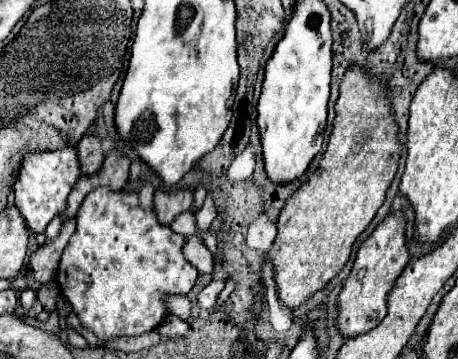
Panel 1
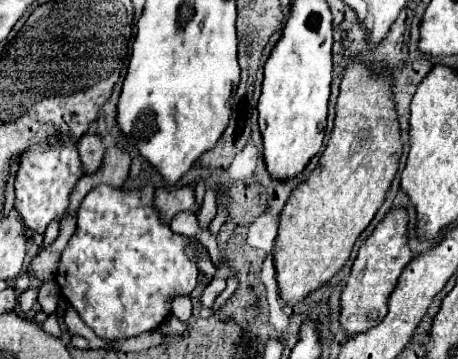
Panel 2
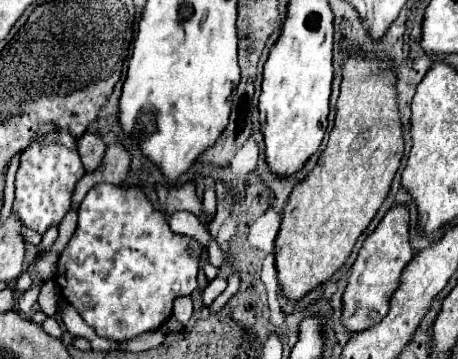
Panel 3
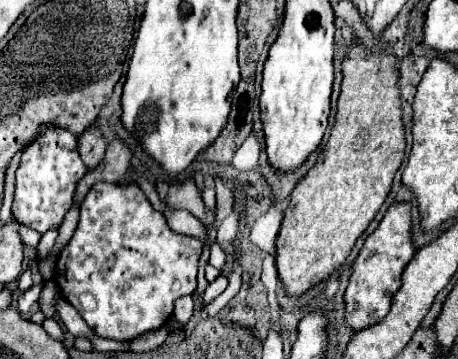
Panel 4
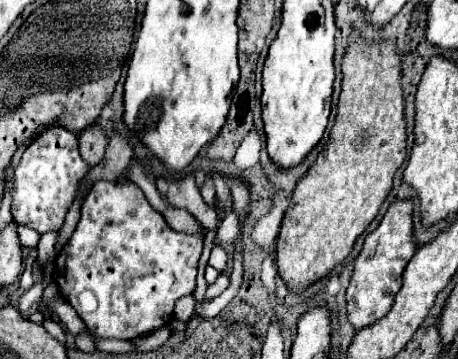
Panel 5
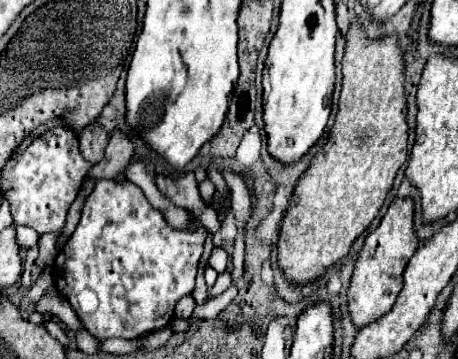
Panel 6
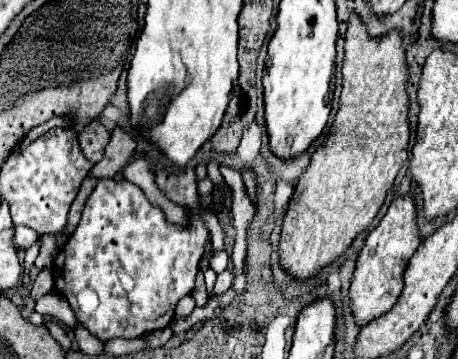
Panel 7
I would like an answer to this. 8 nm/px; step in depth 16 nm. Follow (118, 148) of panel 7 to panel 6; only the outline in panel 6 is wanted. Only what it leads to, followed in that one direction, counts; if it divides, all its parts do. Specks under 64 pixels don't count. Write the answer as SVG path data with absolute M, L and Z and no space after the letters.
M114 130L110 144L106 146L104 158L92 168L92 172L88 172L88 178L114 180L124 172L132 156L134 156L134 142L130 140L130 136L122 134L120 130Z

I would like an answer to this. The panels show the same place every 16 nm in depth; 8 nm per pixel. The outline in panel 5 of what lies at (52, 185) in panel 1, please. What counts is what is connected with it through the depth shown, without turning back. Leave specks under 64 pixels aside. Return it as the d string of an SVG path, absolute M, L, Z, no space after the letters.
M62 126L46 130L42 136L38 136L34 142L30 142L24 148L22 158L18 160L18 164L12 166L12 162L10 162L8 168L4 170L4 190L8 188L8 182L10 182L10 176L12 176L10 198L12 198L12 218L14 218L14 222L30 226L38 234L60 232L60 228L64 224L64 218L66 218L66 212L68 212L70 204L74 202L78 186L80 186L82 178L88 174L88 170L90 170L90 164L82 160L80 152L78 152L78 136L74 132L68 132Z

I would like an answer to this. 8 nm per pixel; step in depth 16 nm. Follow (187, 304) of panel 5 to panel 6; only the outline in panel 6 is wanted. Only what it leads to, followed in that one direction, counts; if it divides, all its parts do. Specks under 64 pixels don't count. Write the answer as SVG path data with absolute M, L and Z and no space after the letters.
M192 296L180 298L180 300L178 300L178 304L176 304L176 316L178 316L178 318L188 318L188 316L192 314L194 306L196 306L196 302L194 302L194 298L192 298Z

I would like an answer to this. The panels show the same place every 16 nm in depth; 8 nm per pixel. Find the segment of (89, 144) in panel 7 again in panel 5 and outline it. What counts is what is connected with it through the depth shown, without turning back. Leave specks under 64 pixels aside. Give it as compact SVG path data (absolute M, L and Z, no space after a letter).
M98 124L88 126L78 136L78 142L80 142L80 154L90 166L96 166L104 158L104 150L106 150L108 138L106 138L104 130Z

